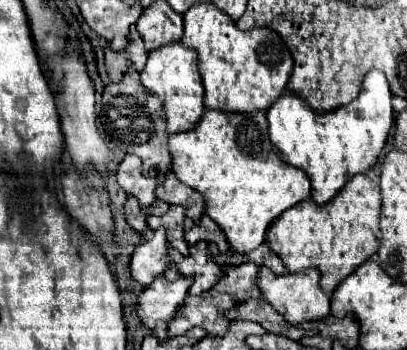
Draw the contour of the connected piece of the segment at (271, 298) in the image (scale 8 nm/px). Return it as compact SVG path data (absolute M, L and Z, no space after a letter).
M262 266L258 272L258 288L266 302L270 302L290 324L302 324L308 320L322 320L330 314L330 296L320 288L320 272L316 268L302 270L298 274L274 274L270 268Z

